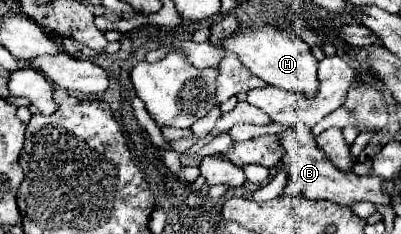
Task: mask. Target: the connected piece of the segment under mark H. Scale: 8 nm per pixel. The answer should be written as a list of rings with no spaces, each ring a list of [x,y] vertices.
[[[252,22],[250,26],[240,30],[232,38],[224,38],[222,46],[224,46],[224,50],[234,52],[240,58],[240,62],[252,74],[262,78],[266,84],[284,88],[284,90],[292,90],[296,94],[304,94],[310,100],[316,96],[316,92],[318,92],[318,74],[316,74],[318,60],[312,56],[310,46],[304,40],[300,40],[298,36],[294,36],[292,32],[280,30],[272,24]]]

